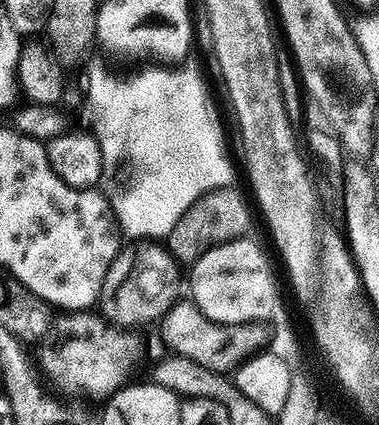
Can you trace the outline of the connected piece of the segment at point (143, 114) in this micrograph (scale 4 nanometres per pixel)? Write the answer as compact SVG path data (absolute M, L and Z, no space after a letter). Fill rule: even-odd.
M92 59L86 65L87 68L87 104L91 107L91 124L93 135L101 146L101 158L103 159L103 178L101 181L101 191L111 203L111 209L115 215L115 223L119 225L124 237L132 236L135 242L159 242L162 241L173 230L173 226L193 206L200 200L200 197L207 192L216 192L219 188L226 188L232 183L235 176L235 168L231 165L231 160L227 157L227 148L223 145L223 124L219 121L219 112L211 105L211 100L207 97L207 88L203 85L203 80L199 77L199 72L195 68L179 68L183 66L167 66L171 68L143 68L140 72L135 72L132 76L118 76L115 72L110 72L101 61Z

